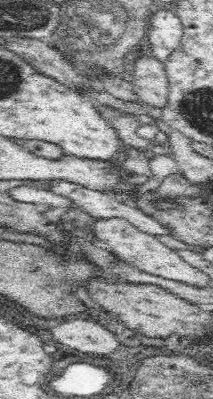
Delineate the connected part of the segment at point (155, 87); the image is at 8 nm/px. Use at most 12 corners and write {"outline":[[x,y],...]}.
{"outline":[[137,58],[129,79],[137,96],[149,106],[168,101],[164,63]]}

